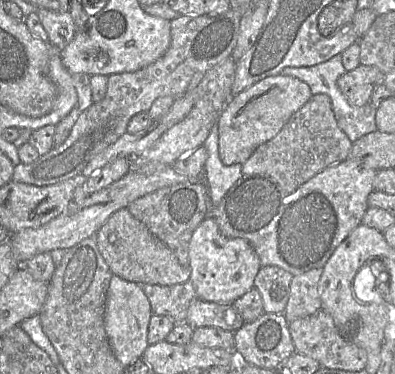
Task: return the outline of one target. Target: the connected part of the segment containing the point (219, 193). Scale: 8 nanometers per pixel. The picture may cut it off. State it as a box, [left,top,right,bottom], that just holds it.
[203,123,243,207]

